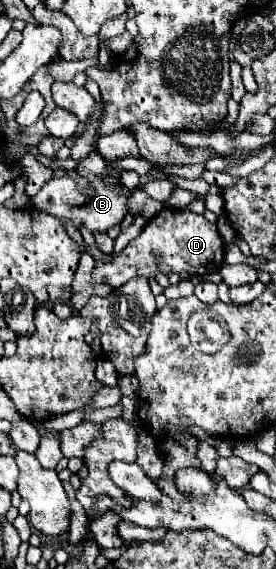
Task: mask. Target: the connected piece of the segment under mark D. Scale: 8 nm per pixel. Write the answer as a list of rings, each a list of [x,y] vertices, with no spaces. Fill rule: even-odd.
[[[163,207],[161,213],[157,213],[153,219],[147,221],[145,229],[135,241],[131,241],[119,255],[113,255],[111,263],[97,261],[93,279],[97,279],[97,283],[109,283],[113,287],[119,287],[139,275],[151,279],[157,273],[169,275],[185,271],[189,275],[203,277],[221,269],[223,251],[225,243],[215,223],[209,223],[203,215],[197,215],[189,209]]]

